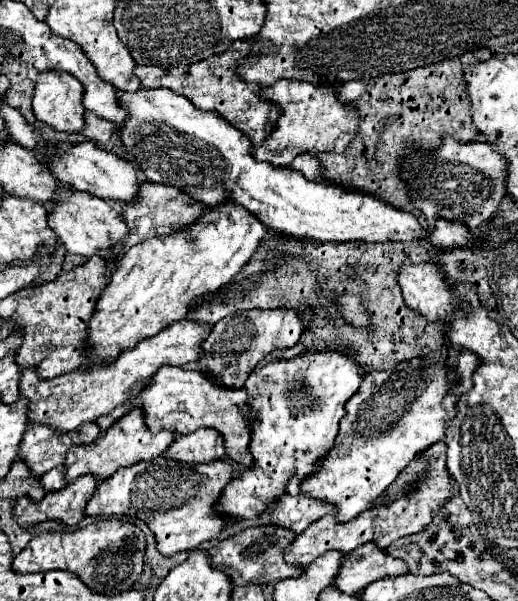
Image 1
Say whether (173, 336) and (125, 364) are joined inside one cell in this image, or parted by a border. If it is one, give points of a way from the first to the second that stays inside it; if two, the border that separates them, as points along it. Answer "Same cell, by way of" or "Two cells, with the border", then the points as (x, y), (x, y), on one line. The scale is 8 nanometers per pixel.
Same cell, by way of (151, 351)

